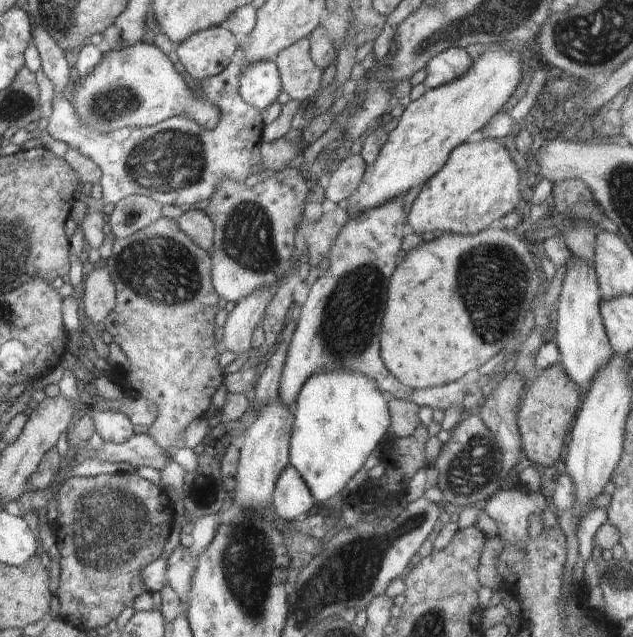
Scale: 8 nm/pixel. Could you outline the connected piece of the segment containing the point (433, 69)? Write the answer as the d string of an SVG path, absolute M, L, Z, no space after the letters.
M464 48L446 49L428 61L424 84L430 90L452 82L469 70L472 63L473 60Z

